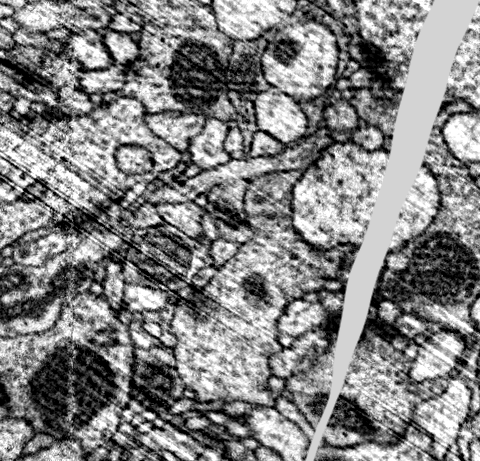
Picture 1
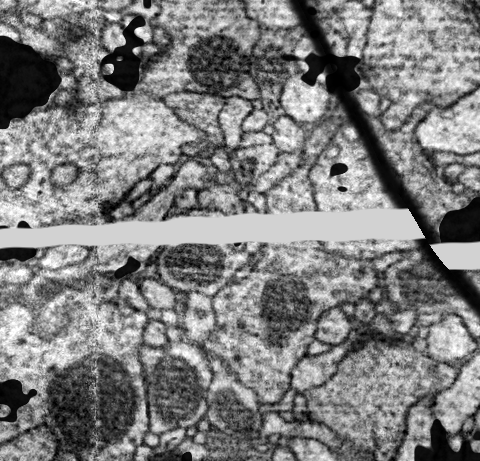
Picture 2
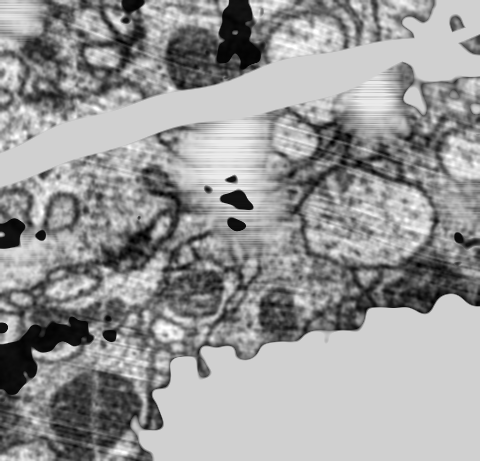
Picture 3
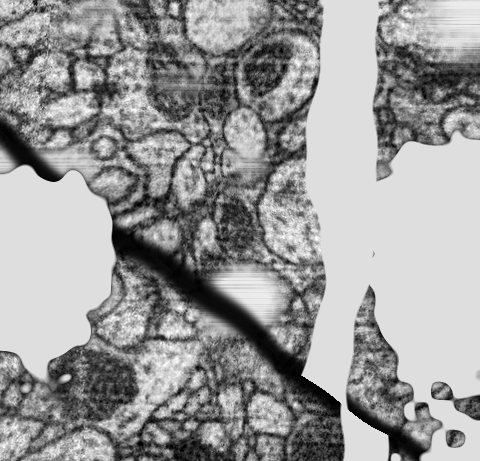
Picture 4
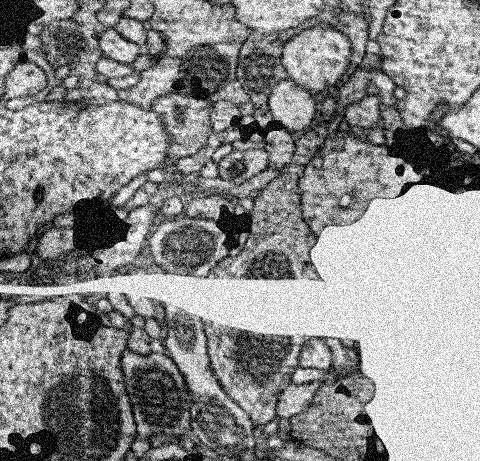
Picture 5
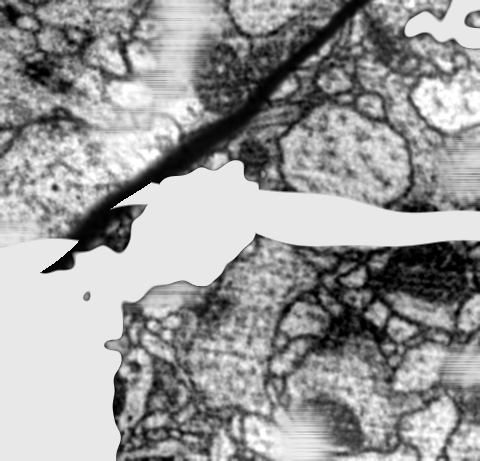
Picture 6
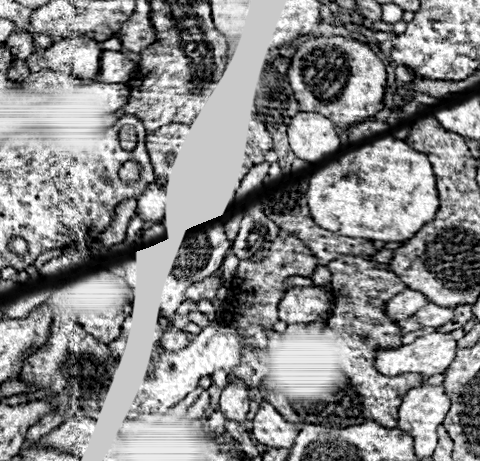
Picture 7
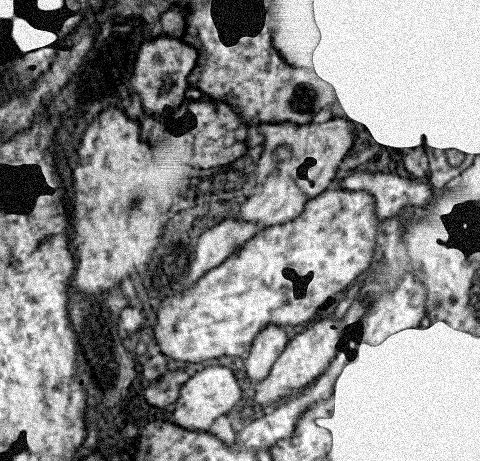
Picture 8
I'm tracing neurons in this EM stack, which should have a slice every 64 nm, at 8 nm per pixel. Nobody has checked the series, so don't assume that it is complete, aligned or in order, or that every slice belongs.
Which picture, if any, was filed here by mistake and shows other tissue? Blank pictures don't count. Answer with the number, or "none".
8

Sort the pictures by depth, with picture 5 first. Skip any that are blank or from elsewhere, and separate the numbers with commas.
5, 2, 3, 1, 6, 4, 7

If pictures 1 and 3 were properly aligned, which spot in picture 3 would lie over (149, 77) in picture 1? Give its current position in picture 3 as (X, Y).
(149, 57)

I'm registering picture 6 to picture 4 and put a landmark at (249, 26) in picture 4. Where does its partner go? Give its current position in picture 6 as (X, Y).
(286, 3)

